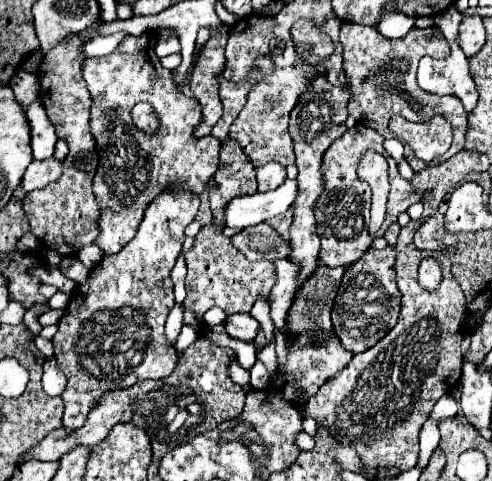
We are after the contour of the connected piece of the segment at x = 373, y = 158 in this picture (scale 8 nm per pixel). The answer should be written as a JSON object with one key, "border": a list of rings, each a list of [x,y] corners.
{"border":[[[368,149],[360,157],[358,175],[360,175],[360,179],[364,179],[372,187],[368,230],[373,234],[382,226],[384,213],[386,213],[386,197],[388,197],[388,191],[390,191],[390,185],[388,185],[388,163],[380,153]]]}

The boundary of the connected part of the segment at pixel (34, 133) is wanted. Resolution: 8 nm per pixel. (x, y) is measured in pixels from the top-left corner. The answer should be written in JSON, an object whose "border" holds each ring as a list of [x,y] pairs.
{"border":[[[40,101],[30,103],[26,109],[26,121],[30,125],[30,137],[32,137],[32,153],[34,159],[48,159],[54,153],[54,145],[58,141],[56,129],[46,115],[46,109]]]}

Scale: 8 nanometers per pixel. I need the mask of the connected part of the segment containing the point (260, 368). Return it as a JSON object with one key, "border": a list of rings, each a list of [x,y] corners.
{"border":[[[256,361],[254,367],[252,367],[252,371],[250,371],[250,383],[252,383],[252,387],[254,389],[264,389],[268,385],[268,379],[270,379],[270,375],[268,375],[266,367],[262,365],[262,361]]]}

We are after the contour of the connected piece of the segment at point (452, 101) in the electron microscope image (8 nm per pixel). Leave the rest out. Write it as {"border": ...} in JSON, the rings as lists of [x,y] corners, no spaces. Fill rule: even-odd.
{"border":[[[344,23],[340,27],[340,43],[344,49],[344,73],[346,73],[346,91],[350,93],[348,99],[348,115],[354,117],[358,123],[364,123],[366,127],[372,127],[374,131],[380,131],[380,135],[388,137],[388,119],[392,115],[402,115],[406,119],[430,119],[432,115],[444,115],[454,129],[454,143],[448,149],[448,153],[444,153],[444,157],[434,159],[432,163],[424,163],[416,159],[416,165],[410,165],[414,171],[424,169],[426,165],[438,165],[446,159],[450,159],[454,153],[464,149],[464,131],[466,131],[466,111],[460,103],[460,99],[450,97],[450,95],[435,95],[422,91],[418,87],[416,81],[416,73],[420,57],[430,55],[436,59],[444,59],[448,57],[448,43],[444,39],[444,35],[440,33],[440,29],[434,27],[426,27],[426,29],[418,29],[414,27],[406,37],[402,39],[386,39],[384,35],[380,35],[376,31],[376,27],[364,27],[364,25],[356,25],[356,23]],[[396,61],[408,61],[408,69],[402,73],[400,69],[396,69]],[[404,93],[412,95],[414,99],[418,99],[420,109],[412,111],[412,105],[406,101],[408,97],[404,97]]]}

